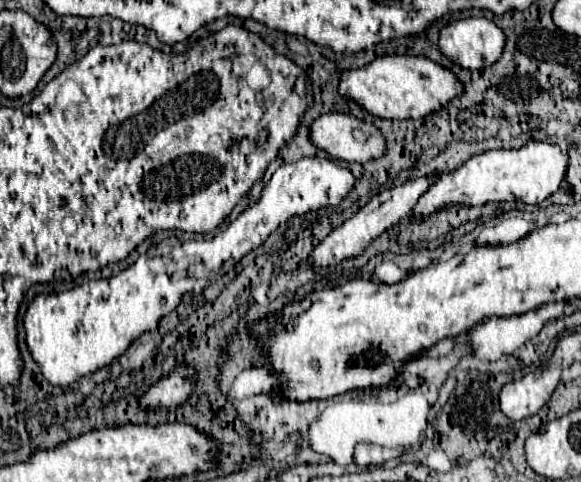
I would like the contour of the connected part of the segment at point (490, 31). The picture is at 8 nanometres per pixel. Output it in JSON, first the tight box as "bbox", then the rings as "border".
{"bbox":[438,18,504,72],"border":[[[464,18],[464,20],[456,20],[440,30],[438,48],[452,64],[474,72],[474,70],[492,66],[500,58],[502,48],[504,48],[504,32],[486,18]]]}

